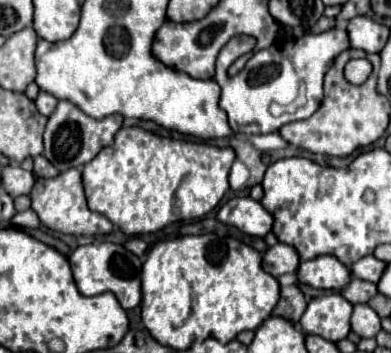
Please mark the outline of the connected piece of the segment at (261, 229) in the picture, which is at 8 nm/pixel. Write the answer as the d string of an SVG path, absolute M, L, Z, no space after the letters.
M249 196L231 198L229 202L225 202L217 212L217 220L221 224L239 228L249 236L259 236L259 238L271 232L271 224L273 224L271 214L257 200Z

